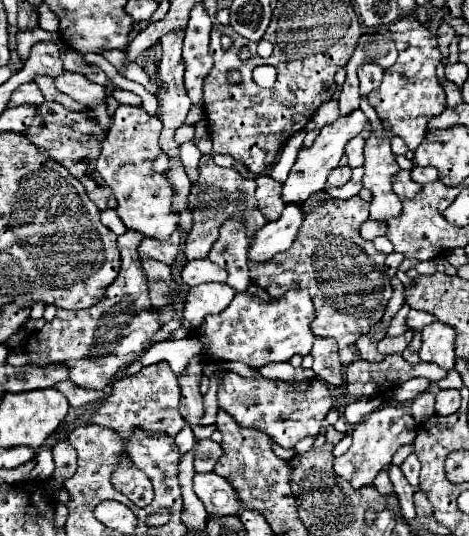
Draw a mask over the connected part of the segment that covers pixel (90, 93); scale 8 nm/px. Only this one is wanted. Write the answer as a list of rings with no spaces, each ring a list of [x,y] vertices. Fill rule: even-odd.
[[[60,74],[58,78],[54,78],[54,84],[60,92],[68,94],[70,98],[74,98],[76,102],[92,108],[96,112],[96,120],[100,122],[100,126],[108,128],[110,118],[106,114],[106,104],[104,104],[104,88],[100,84],[90,82],[86,76],[82,74]]]

